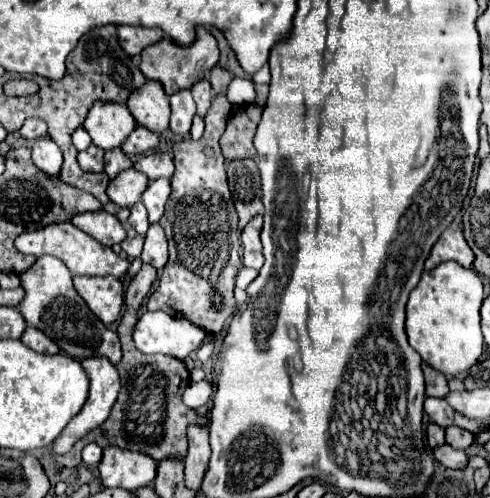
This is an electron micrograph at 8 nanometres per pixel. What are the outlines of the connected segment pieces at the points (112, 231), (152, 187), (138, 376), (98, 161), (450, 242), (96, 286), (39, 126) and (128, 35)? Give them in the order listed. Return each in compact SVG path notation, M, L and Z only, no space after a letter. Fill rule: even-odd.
M84 211L74 215L70 221L106 247L114 247L126 239L126 231L120 221L106 211Z
M170 179L150 181L148 189L142 195L142 201L144 201L146 209L148 209L150 223L160 221L160 217L164 215L164 205L168 201L168 195L170 195Z
M142 265L142 269L132 277L132 281L128 283L126 289L126 313L118 325L118 337L122 341L122 361L116 365L120 379L122 379L122 389L120 395L110 411L108 421L104 421L104 425L100 425L100 429L92 429L92 433L88 433L88 437L84 441L78 441L68 453L64 453L64 457L54 457L54 461L62 467L78 467L82 463L82 447L88 443L98 443L102 449L110 447L110 445L118 445L122 449L130 449L130 451L140 451L146 453L150 457L154 457L156 461L164 459L164 457L184 457L186 455L186 427L190 423L196 425L206 425L206 417L198 417L192 409L188 409L182 403L182 393L186 389L186 385L190 383L190 373L186 369L186 365L180 359L168 357L168 355L158 355L158 357L148 357L144 353L140 353L134 347L132 341L132 331L136 325L136 311L140 307L140 303L144 301L146 293L150 291L152 283L156 279L156 269L152 265Z
M90 145L86 151L78 153L78 163L84 171L104 171L104 151L96 145Z
M452 223L442 235L440 239L434 243L428 259L426 259L426 269L434 269L438 263L442 261L456 261L462 267L470 267L474 261L474 253L470 249L470 245L466 243L460 225Z
M74 277L74 287L104 325L120 315L124 289L116 277Z
M36 117L34 119L26 119L22 129L20 129L22 137L26 137L26 139L38 139L38 137L46 135L46 131L48 131L46 123L42 119L36 119Z
M120 25L118 27L120 47L128 55L140 55L140 51L144 47L160 41L162 37L164 37L164 33L160 33L160 29L144 29L138 25Z

